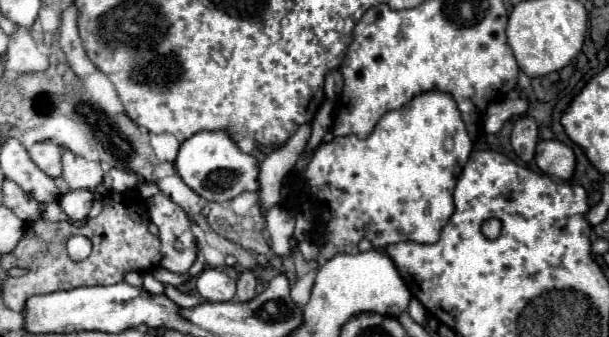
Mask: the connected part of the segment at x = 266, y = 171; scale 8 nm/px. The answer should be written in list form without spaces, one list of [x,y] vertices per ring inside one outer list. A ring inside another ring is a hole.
[[[303,124],[283,148],[273,150],[265,156],[265,160],[259,164],[259,202],[261,202],[261,214],[267,214],[273,206],[279,204],[279,190],[283,184],[283,178],[293,170],[299,154],[305,150],[307,140],[311,134],[311,126]]]

